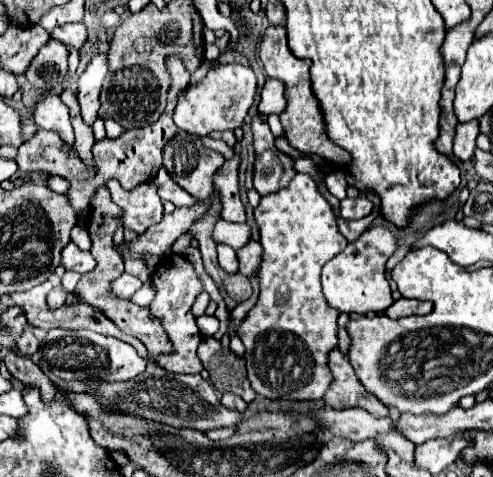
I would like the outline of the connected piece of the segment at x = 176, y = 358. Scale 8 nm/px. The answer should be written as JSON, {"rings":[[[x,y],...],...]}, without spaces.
{"rings":[[[170,254],[162,260],[162,264],[152,274],[152,282],[154,282],[158,292],[156,292],[154,302],[150,304],[150,310],[164,324],[164,328],[166,328],[166,332],[174,344],[172,354],[160,358],[160,366],[170,370],[170,372],[176,372],[176,374],[200,374],[202,362],[196,356],[196,348],[202,340],[202,334],[200,334],[200,330],[196,326],[196,318],[192,314],[192,304],[194,304],[196,296],[204,290],[200,276],[196,274],[192,262],[186,256]]]}

